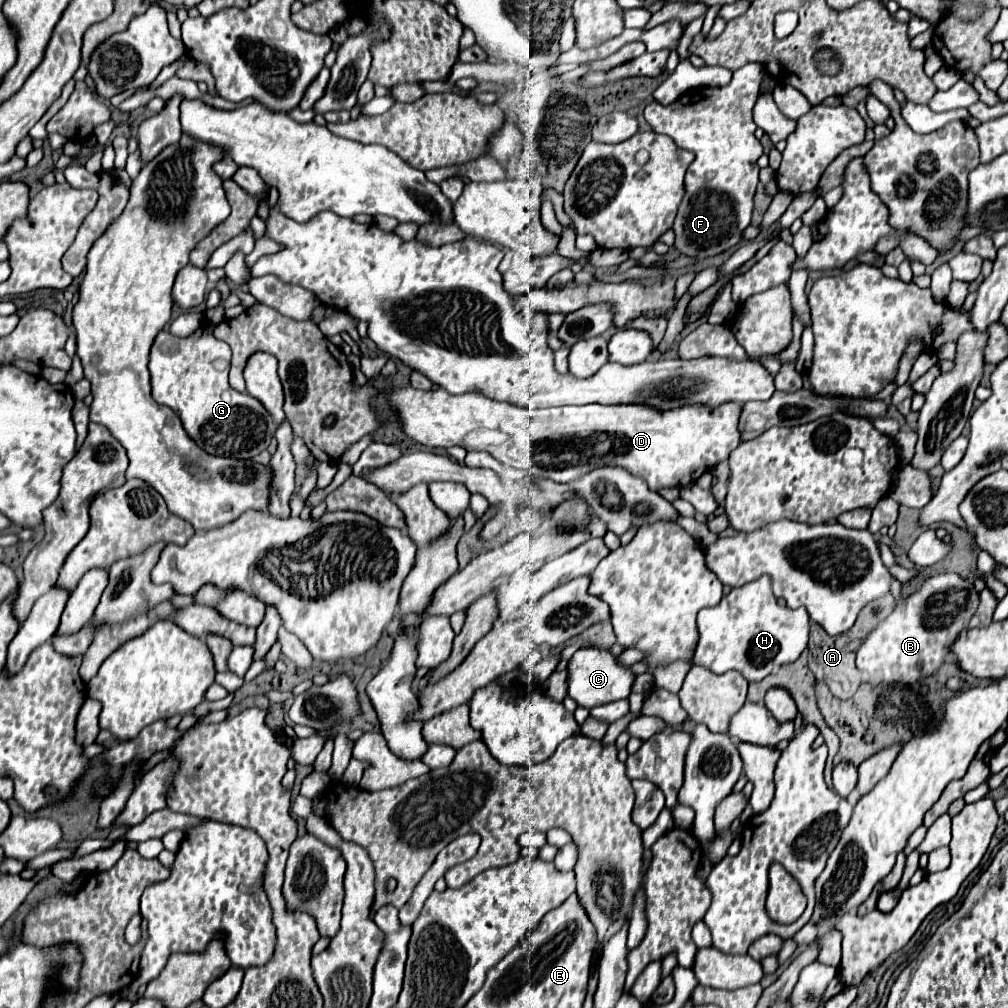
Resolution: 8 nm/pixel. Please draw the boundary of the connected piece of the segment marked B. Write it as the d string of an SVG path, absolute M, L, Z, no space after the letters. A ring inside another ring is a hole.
M937 574L907 596L903 606L897 606L861 644L857 650L857 668L867 676L867 682L879 686L883 682L913 684L935 674L963 626L979 606L979 592L971 578L959 574Z

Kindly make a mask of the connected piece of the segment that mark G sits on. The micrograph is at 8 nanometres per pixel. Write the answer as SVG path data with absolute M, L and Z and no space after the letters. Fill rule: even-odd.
M203 324L185 338L173 336L167 330L157 334L149 362L153 398L179 414L185 432L205 452L233 456L237 442L237 458L253 458L269 446L277 426L257 398L229 386L231 348L227 342L215 338L213 330L213 324Z

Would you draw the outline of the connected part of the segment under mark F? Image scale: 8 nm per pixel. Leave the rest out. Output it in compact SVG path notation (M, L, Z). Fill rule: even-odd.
M751 62L733 72L733 80L721 88L695 88L675 102L663 106L651 102L645 120L657 134L669 136L679 148L695 154L685 174L685 198L679 206L673 230L675 248L687 256L709 258L741 240L741 232L751 222L753 196L759 184L757 158L763 154L755 138L751 108L757 100L765 66Z

